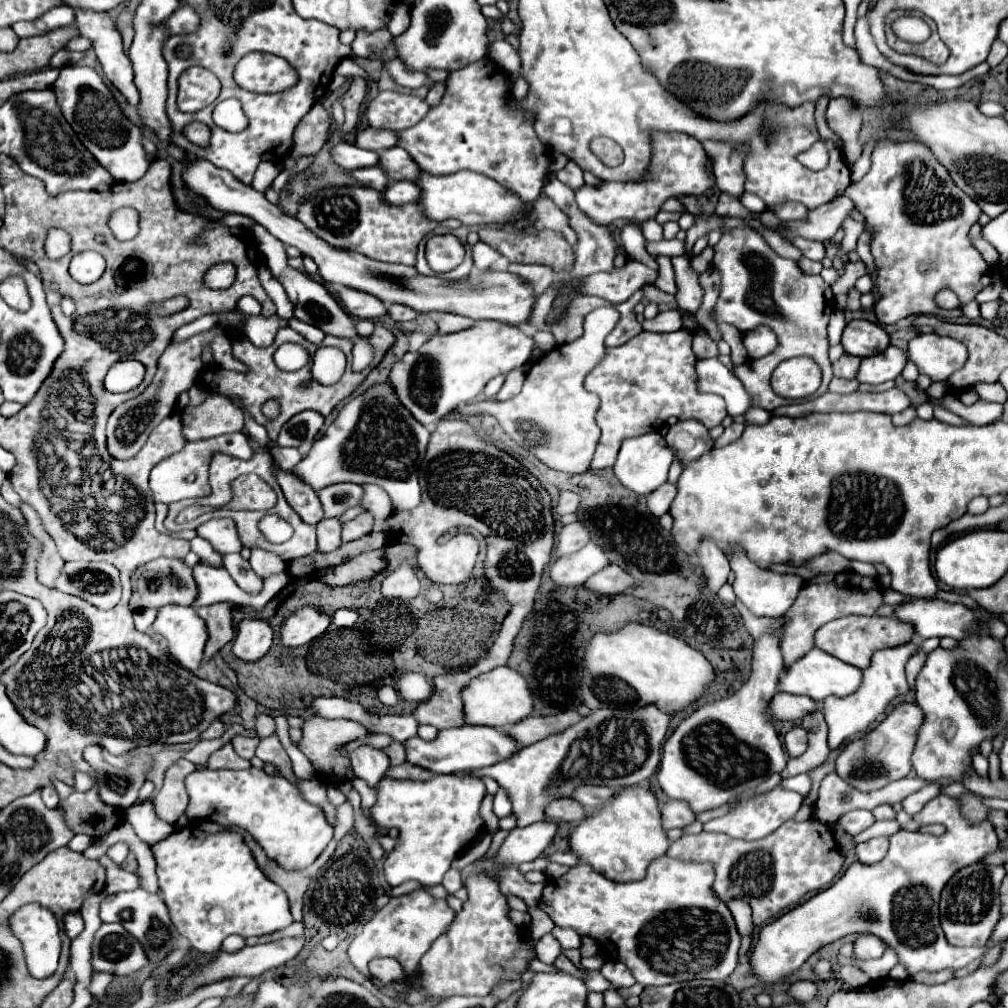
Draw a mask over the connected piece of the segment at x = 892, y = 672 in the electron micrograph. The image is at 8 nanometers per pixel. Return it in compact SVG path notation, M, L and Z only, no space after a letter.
M906 642L902 646L896 648L886 648L886 650L878 650L872 656L870 666L862 672L862 686L846 696L846 698L826 698L822 704L824 708L824 716L828 722L828 744L832 750L840 748L848 738L858 738L856 734L866 734L870 730L870 724L878 720L878 716L882 716L888 708L888 704L900 696L908 692L908 682L905 674L906 662L910 660L910 656L918 652L918 646L914 642Z

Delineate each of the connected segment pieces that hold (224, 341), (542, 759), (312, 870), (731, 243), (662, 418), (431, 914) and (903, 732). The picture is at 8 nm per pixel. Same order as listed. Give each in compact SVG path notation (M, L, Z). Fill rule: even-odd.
M220 326L210 328L206 332L200 332L182 344L170 344L166 348L166 352L160 356L156 380L138 398L120 404L110 414L110 418L108 418L108 444L106 446L108 446L108 452L112 458L128 460L128 458L136 456L138 450L144 446L148 434L158 426L158 422L162 422L162 418L168 418L174 412L178 396L190 389L190 386L194 384L194 378L200 372L200 356L202 356L204 346L210 346L212 352L217 352L219 367L225 370L248 372L248 368L234 358L230 338L228 338L226 330Z
M642 706L640 710L600 708L592 710L562 734L552 734L542 742L520 748L518 754L472 774L490 776L506 788L514 806L512 812L518 816L518 826L528 826L544 820L544 808L550 800L570 796L576 786L586 784L592 778L596 786L608 786L614 790L646 780L654 774L660 762L660 750L668 726L670 714L656 706Z
M242 830L242 836L244 836L244 842L248 844L248 848L252 850L260 870L286 892L294 920L302 920L302 896L306 892L306 886L308 886L310 878L318 872L318 868L332 856L334 842L320 854L320 858L314 864L310 864L306 870L296 872L296 870L282 870L282 866L278 866L278 862L274 862L272 858L266 858L266 852L262 850L262 846L258 846L258 842L254 842L254 838L250 834L246 834L246 830Z
M746 226L722 232L720 242L714 246L712 264L722 274L722 290L714 306L718 320L734 324L742 332L766 324L778 336L778 348L772 354L758 360L744 362L733 370L734 375L744 384L744 388L750 392L754 406L760 406L764 410L774 410L778 406L790 404L790 400L774 396L770 388L770 376L782 360L794 356L808 356L820 366L822 384L814 396L824 394L832 380L826 324L836 308L836 302L834 302L832 288L822 280L822 276L804 274L794 260L780 258L756 230L750 230ZM784 330L794 334L784 334Z
M678 330L670 334L640 332L622 346L606 348L606 356L600 366L586 376L586 390L600 396L600 410L596 424L602 428L592 468L610 468L616 462L622 440L654 432L654 422L666 422L670 416L678 420L698 420L708 430L722 424L726 418L724 398L698 392L696 378L696 354L692 352L690 330Z
M416 890L410 892L406 896L398 896L398 898L390 898L386 906L382 906L374 918L364 926L364 930L352 940L350 948L348 948L348 956L352 960L352 964L364 972L368 976L368 962L376 956L392 956L400 962L400 966L404 968L404 980L400 982L380 982L374 976L368 976L372 980L372 984L376 988L390 988L398 994L406 994L406 990L420 990L418 986L418 962L422 958L422 954L426 954L426 950L430 950L434 938L442 936L446 932L446 926L450 926L450 922L454 922L454 910L446 904L446 900L436 900L432 898L426 890Z
M902 702L894 706L894 710L872 732L868 732L864 738L848 742L840 750L840 756L836 758L836 774L860 792L884 788L894 780L906 778L912 770L912 754L914 742L918 742L918 726L922 726L922 710L918 710L916 702Z

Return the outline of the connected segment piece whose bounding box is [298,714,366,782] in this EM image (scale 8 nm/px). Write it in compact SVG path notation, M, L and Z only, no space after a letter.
M306 714L304 716L304 724L302 724L302 740L298 742L298 748L308 756L308 760L314 764L314 768L324 774L324 776L334 776L334 780L328 780L328 782L342 782L344 778L344 770L348 766L348 758L346 754L342 754L342 746L352 742L352 740L358 740L358 738L364 738L366 736L366 730L364 726L360 726L358 722L352 722L352 720L330 720L330 718L322 718L318 714Z

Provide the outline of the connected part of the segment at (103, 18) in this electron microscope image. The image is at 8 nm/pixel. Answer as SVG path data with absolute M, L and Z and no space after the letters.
M76 10L76 28L92 40L94 52L104 68L104 76L120 90L130 106L138 106L138 90L132 82L132 62L122 50L122 38L106 12Z

